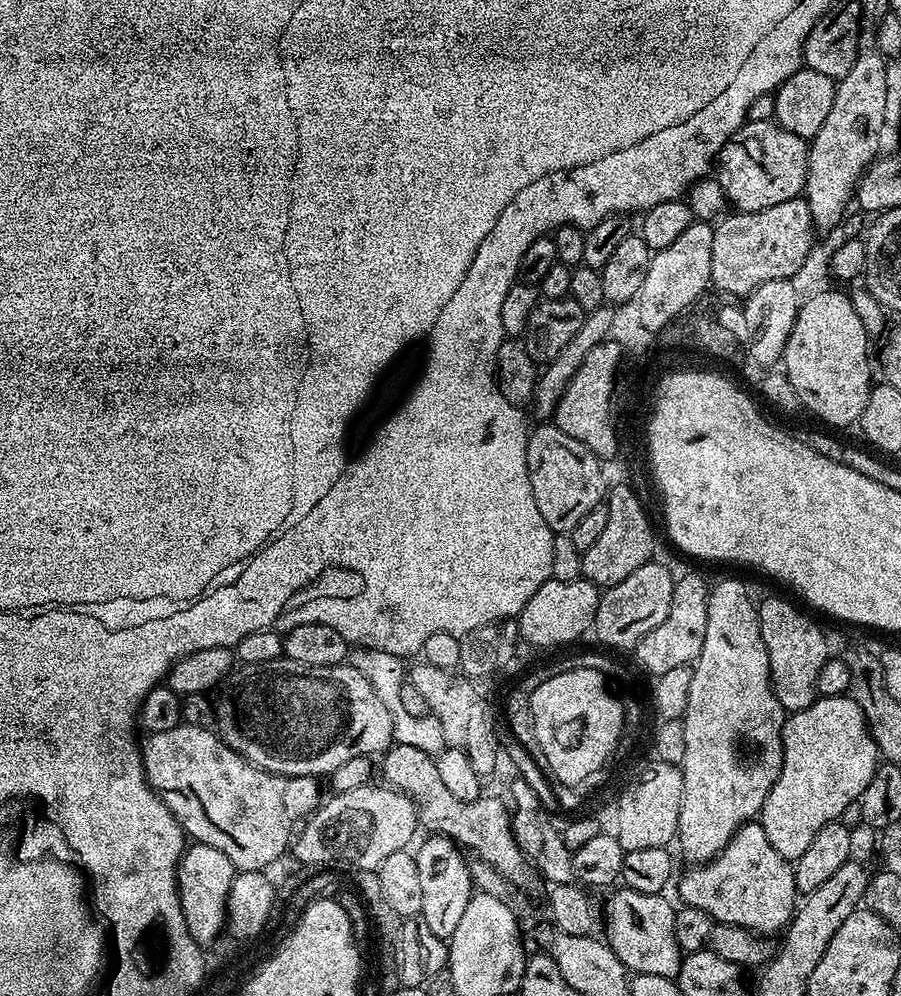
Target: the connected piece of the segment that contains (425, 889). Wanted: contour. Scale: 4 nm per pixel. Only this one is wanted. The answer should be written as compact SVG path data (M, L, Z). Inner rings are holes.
M435 834L429 835L427 839L428 841L414 852L418 879L422 886L420 916L426 922L426 926L430 926L433 934L438 934L440 940L447 942L451 940L463 912L466 911L466 902L470 902L474 895L472 870L469 861L464 861L465 853L455 840Z

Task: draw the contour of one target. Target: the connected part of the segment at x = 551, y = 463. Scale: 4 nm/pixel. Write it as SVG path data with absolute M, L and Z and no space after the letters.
M540 422L528 434L526 462L530 474L530 490L534 490L534 502L538 502L538 514L554 534L571 534L574 526L594 510L594 506L605 503L606 483L600 469L601 457L595 456L578 438L570 438L555 423Z

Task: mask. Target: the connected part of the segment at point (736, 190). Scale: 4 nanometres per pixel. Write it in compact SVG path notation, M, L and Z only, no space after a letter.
M748 120L722 146L714 165L714 179L721 184L727 203L736 212L757 212L778 202L790 202L804 191L808 177L809 141L790 134L772 120Z

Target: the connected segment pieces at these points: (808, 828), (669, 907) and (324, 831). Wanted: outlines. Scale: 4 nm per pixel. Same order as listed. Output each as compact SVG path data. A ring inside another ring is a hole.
M848 694L843 696L820 696L809 708L804 708L801 712L791 713L784 721L784 732L780 735L780 741L784 747L782 770L778 774L778 782L774 782L770 794L766 794L766 802L760 808L758 823L762 826L762 830L766 830L766 838L770 840L770 846L774 846L774 850L778 850L778 854L782 854L782 858L794 862L799 856L806 854L810 842L814 842L814 834L818 834L818 830L822 830L822 826L826 826L832 820L839 820L847 805L860 800L867 784L875 776L878 767L878 749L875 742L872 741L872 734L868 730L868 723L864 720L858 702Z
M623 886L617 887L612 894L604 908L603 935L614 954L623 962L629 973L658 974L661 978L676 980L682 953L674 934L674 904L667 900L667 895L638 894Z
M367 783L358 789L332 794L329 800L327 797L315 813L308 817L291 845L290 852L296 857L296 860L309 864L314 870L352 868L353 873L371 872L375 871L375 868L387 855L405 851L410 846L408 844L413 840L416 832L418 833L419 820L416 808L412 800L404 793L382 784L373 786L371 783Z

